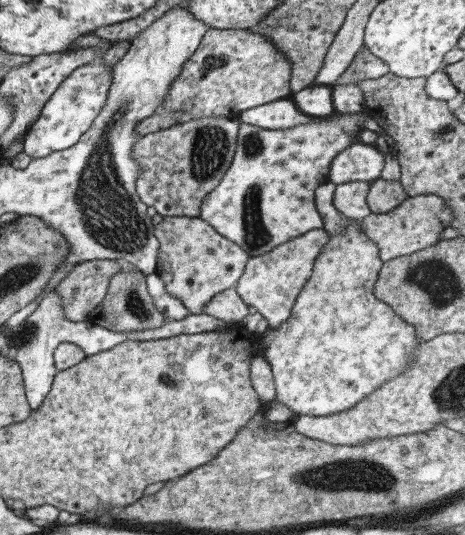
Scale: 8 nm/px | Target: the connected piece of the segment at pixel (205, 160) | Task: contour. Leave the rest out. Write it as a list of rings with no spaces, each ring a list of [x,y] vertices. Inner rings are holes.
[[[233,116],[202,117],[180,121],[135,140],[131,157],[141,168],[135,180],[140,200],[161,216],[197,217],[201,200],[220,182],[233,159],[238,125]]]

